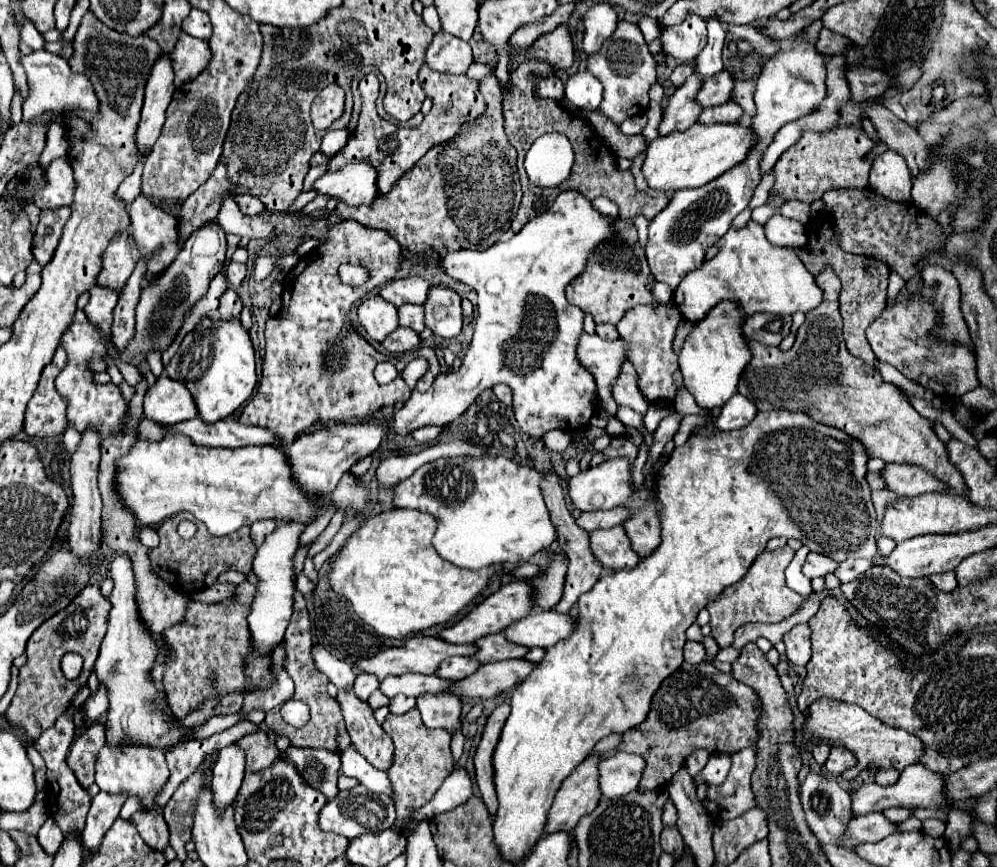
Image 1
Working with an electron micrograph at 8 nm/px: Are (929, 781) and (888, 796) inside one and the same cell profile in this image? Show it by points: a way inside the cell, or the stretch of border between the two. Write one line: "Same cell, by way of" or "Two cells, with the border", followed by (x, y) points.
Same cell, by way of (910, 784)

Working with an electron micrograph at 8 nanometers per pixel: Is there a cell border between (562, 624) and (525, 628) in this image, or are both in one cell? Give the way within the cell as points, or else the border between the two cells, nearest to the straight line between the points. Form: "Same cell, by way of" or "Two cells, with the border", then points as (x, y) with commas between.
Same cell, by way of (533, 620)

